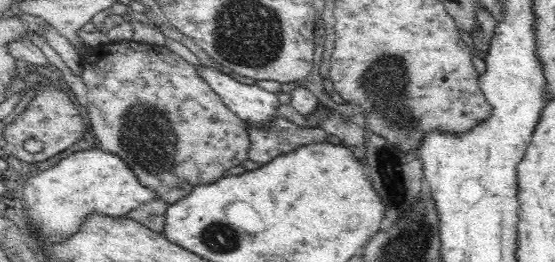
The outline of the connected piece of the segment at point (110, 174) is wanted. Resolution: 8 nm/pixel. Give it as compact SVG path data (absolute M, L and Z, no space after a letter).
M99 148L75 152L73 156L65 156L65 160L59 160L59 164L53 161L53 168L39 172L35 178L29 178L25 186L25 202L27 202L27 214L33 220L33 226L43 228L45 234L49 234L55 243L61 243L70 234L73 234L86 216L92 212L103 213L111 216L126 216L131 210L137 210L145 206L147 202L160 200L157 193L147 186L142 186L134 170L129 168L129 163L119 158L117 154L103 152Z

